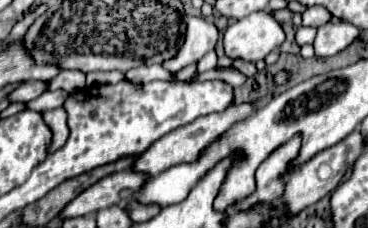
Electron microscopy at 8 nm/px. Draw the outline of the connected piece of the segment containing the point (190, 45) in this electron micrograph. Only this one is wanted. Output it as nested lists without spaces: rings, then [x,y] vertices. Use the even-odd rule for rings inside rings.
[[[193,16],[187,20],[187,36],[183,42],[183,50],[171,62],[163,62],[163,66],[169,72],[177,72],[189,64],[199,62],[207,52],[215,50],[219,38],[219,30],[211,20],[205,20],[201,16]]]

